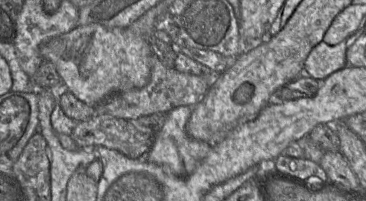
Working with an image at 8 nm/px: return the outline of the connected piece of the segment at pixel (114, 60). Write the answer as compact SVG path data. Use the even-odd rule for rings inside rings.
M92 23L77 26L70 32L53 37L40 47L40 54L55 66L67 90L77 99L95 107L107 97L134 89L145 87L151 76L151 57L153 55L147 39L134 34L128 28L106 28Z

